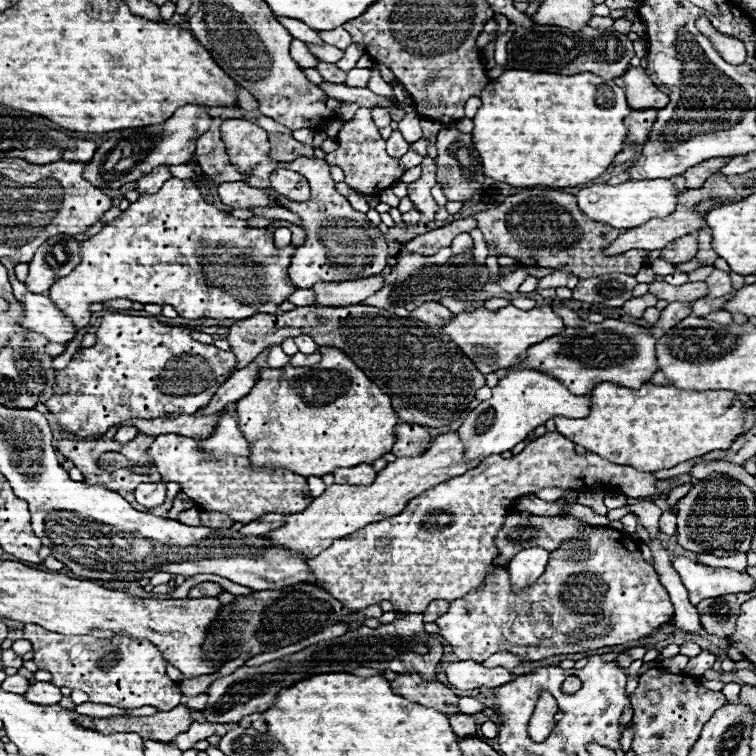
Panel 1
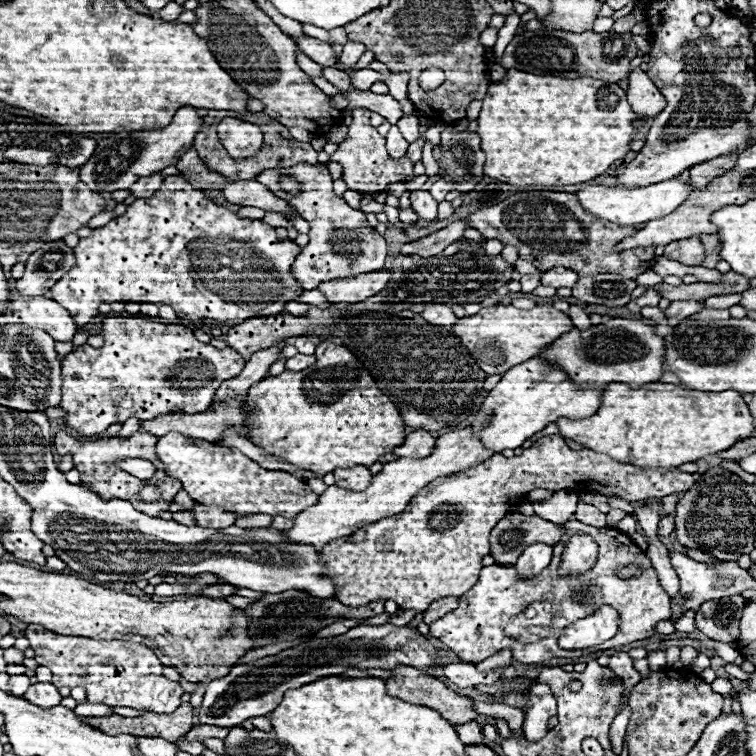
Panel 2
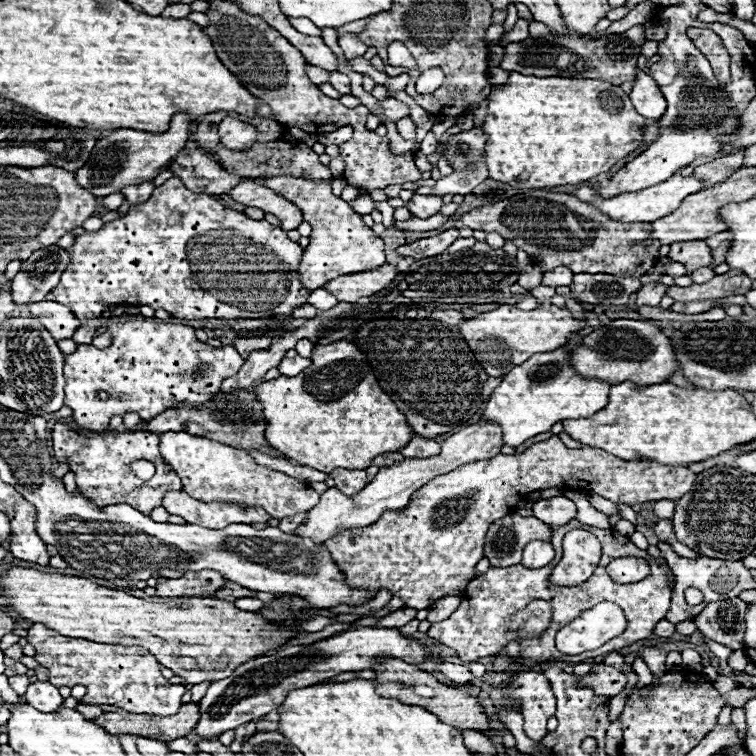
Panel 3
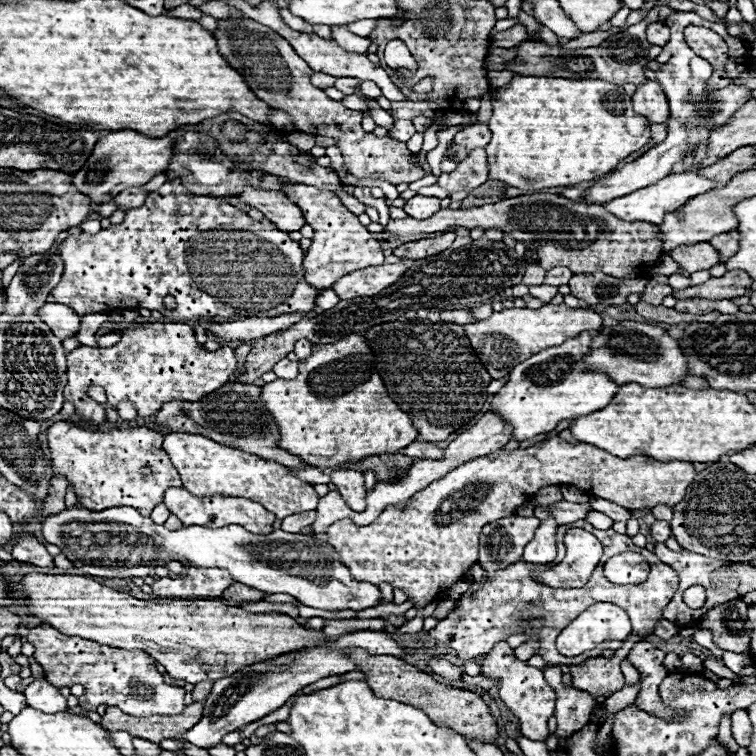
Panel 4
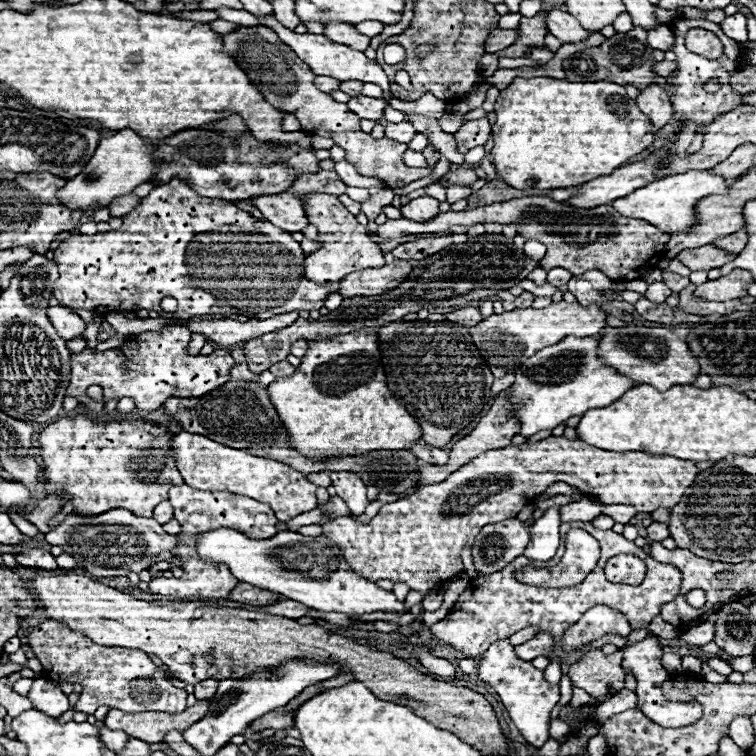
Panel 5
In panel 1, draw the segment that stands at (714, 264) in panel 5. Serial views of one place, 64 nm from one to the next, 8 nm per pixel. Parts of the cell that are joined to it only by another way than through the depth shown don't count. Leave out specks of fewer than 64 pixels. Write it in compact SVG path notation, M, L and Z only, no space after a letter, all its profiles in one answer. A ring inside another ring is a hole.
M688 234L684 238L678 238L676 242L668 244L660 258L664 258L666 262L672 262L672 264L682 264L682 262L690 262L694 260L698 254L698 238L696 234Z

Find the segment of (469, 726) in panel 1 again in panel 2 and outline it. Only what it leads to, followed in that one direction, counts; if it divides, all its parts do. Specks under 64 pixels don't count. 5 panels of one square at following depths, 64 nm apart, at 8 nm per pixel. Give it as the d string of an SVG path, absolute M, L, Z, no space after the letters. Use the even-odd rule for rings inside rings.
M476 722L460 724L460 726L456 726L456 732L460 734L460 740L462 740L464 744L484 744L482 726L478 726Z

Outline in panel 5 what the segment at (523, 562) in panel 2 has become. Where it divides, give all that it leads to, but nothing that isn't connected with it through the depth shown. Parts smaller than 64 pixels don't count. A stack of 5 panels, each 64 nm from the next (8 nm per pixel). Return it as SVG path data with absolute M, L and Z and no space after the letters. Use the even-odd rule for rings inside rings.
M560 506L546 508L542 518L538 518L530 528L530 542L524 550L524 556L540 562L554 558L560 542L560 524Z

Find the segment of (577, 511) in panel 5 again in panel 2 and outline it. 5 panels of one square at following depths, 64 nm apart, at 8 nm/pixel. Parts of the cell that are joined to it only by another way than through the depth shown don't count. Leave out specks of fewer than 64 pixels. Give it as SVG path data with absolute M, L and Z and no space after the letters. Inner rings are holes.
M556 492L552 498L548 500L538 500L532 502L536 516L548 520L548 522L562 522L566 524L574 512L576 512L576 502L578 496L576 494L568 494L568 492Z

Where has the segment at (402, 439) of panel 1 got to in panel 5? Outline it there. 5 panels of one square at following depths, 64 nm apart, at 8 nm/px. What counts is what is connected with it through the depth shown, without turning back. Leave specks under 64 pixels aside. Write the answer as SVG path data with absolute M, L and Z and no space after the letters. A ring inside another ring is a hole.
M414 444L410 448L412 454L416 454L416 458L422 458L426 464L444 464L448 462L448 452L442 450L442 448L434 448L434 446L428 446L428 444Z

